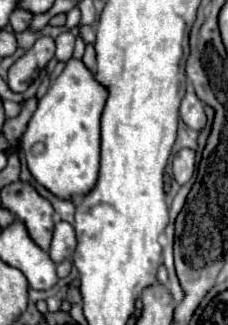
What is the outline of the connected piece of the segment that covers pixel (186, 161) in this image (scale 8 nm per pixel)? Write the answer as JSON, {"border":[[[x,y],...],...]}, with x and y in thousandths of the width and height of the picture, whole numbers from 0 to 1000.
{"border":[[[794,458],[759,489],[759,545],[785,569],[811,569],[855,526],[855,465],[846,458]]]}

